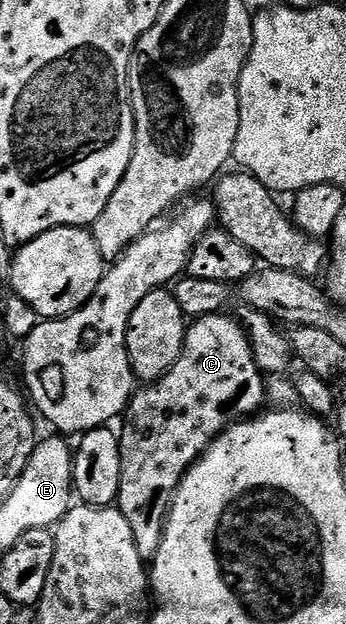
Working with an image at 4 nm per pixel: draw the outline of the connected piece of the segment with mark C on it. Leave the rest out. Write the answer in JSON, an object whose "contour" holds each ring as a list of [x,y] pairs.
{"contour":[[[222,313],[194,319],[188,325],[177,364],[169,368],[164,378],[144,385],[125,411],[127,431],[122,431],[120,441],[121,478],[117,508],[129,520],[135,543],[144,556],[154,556],[158,552],[172,501],[187,471],[228,426],[258,415],[264,409],[264,371],[257,364],[247,331],[234,317],[227,317]]]}

